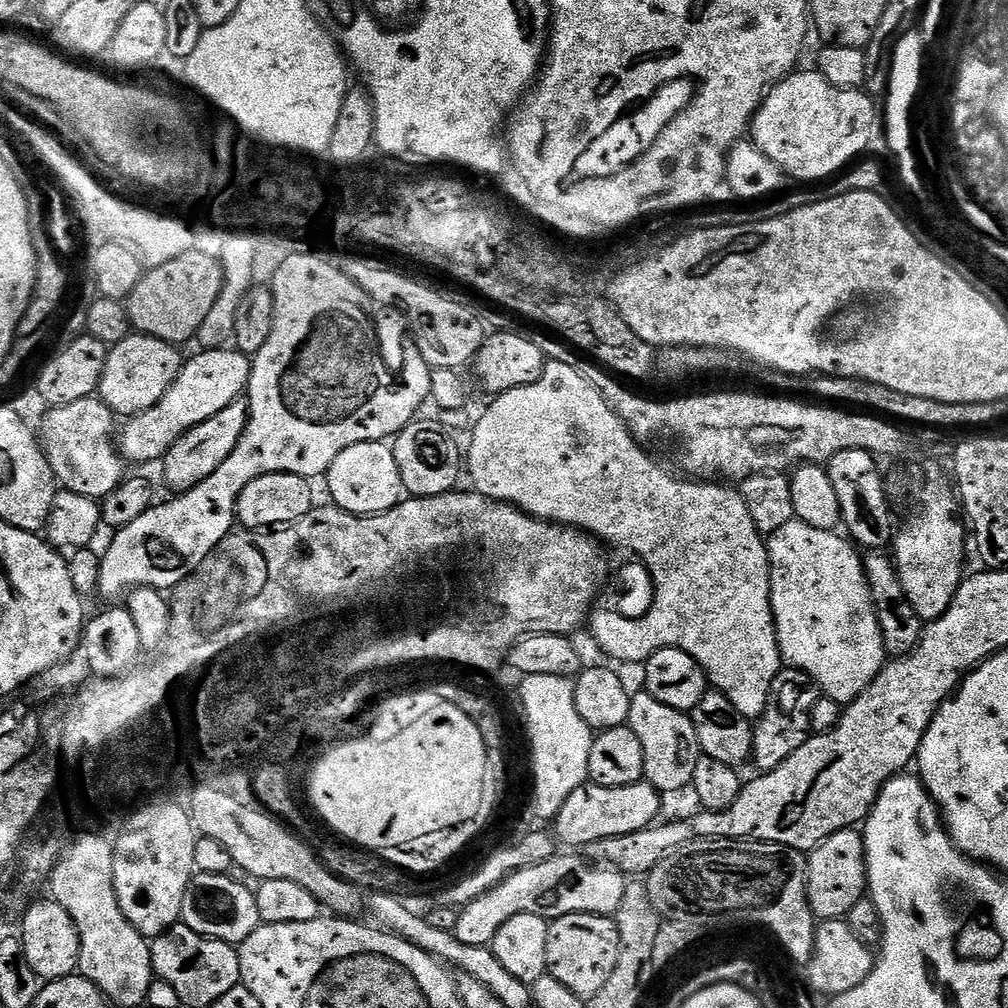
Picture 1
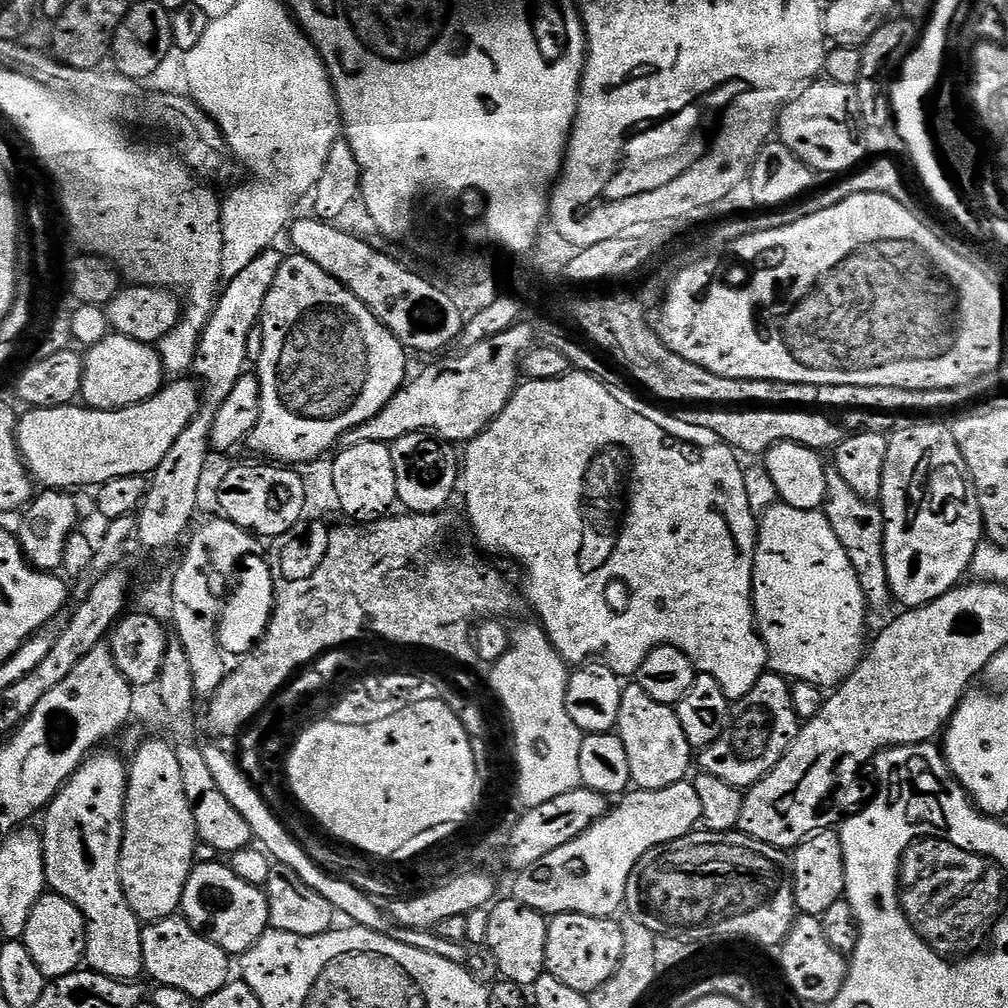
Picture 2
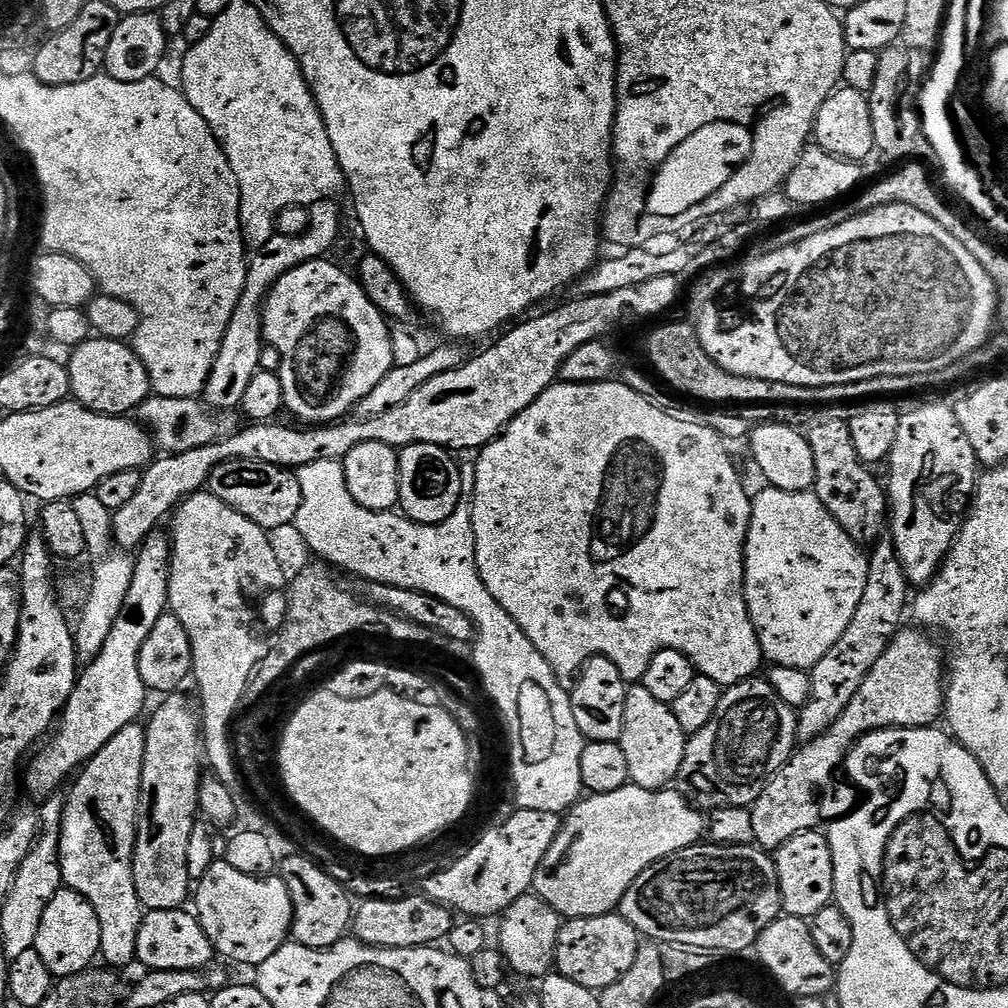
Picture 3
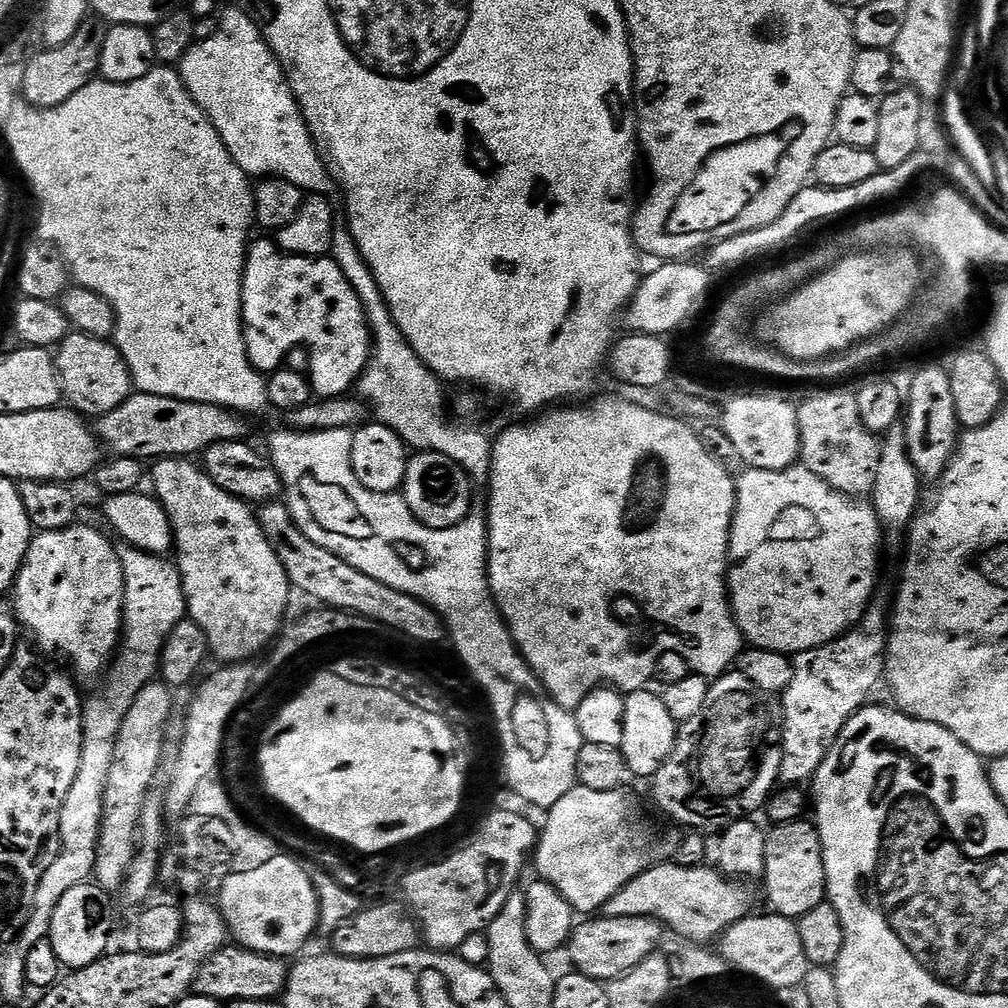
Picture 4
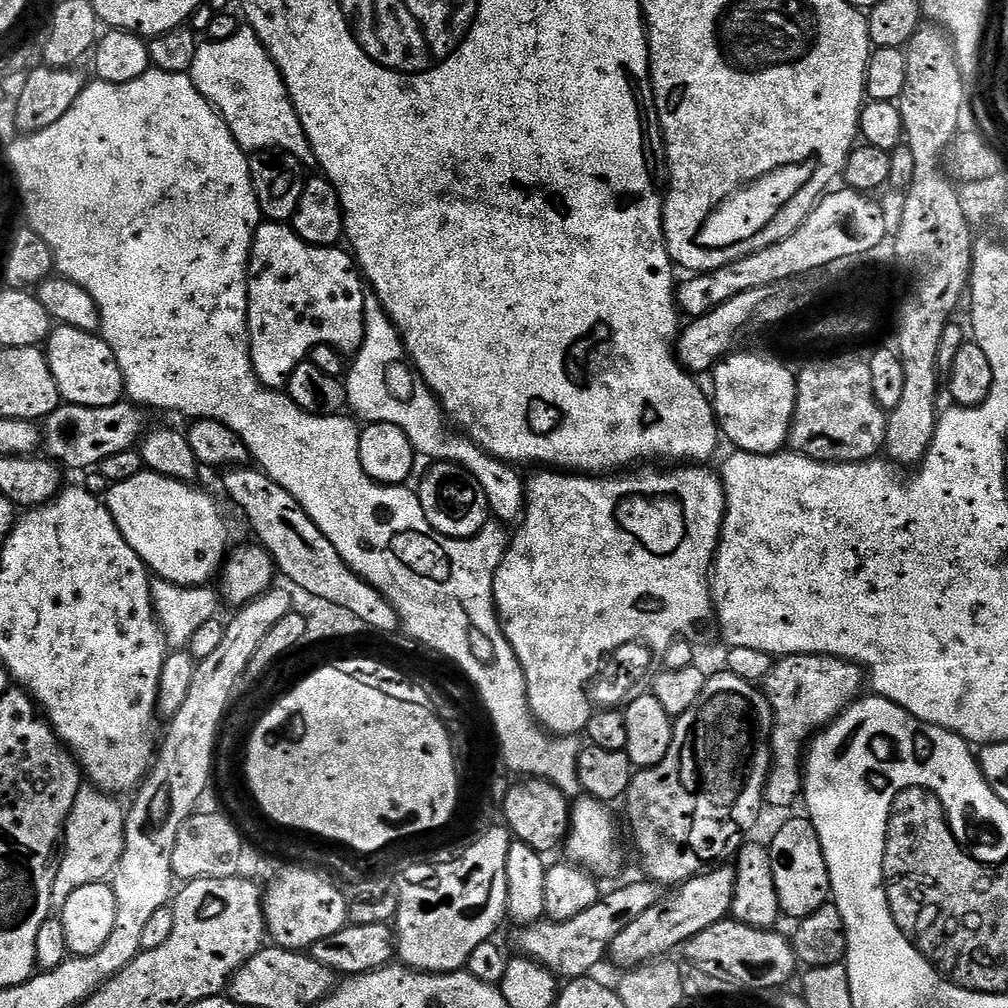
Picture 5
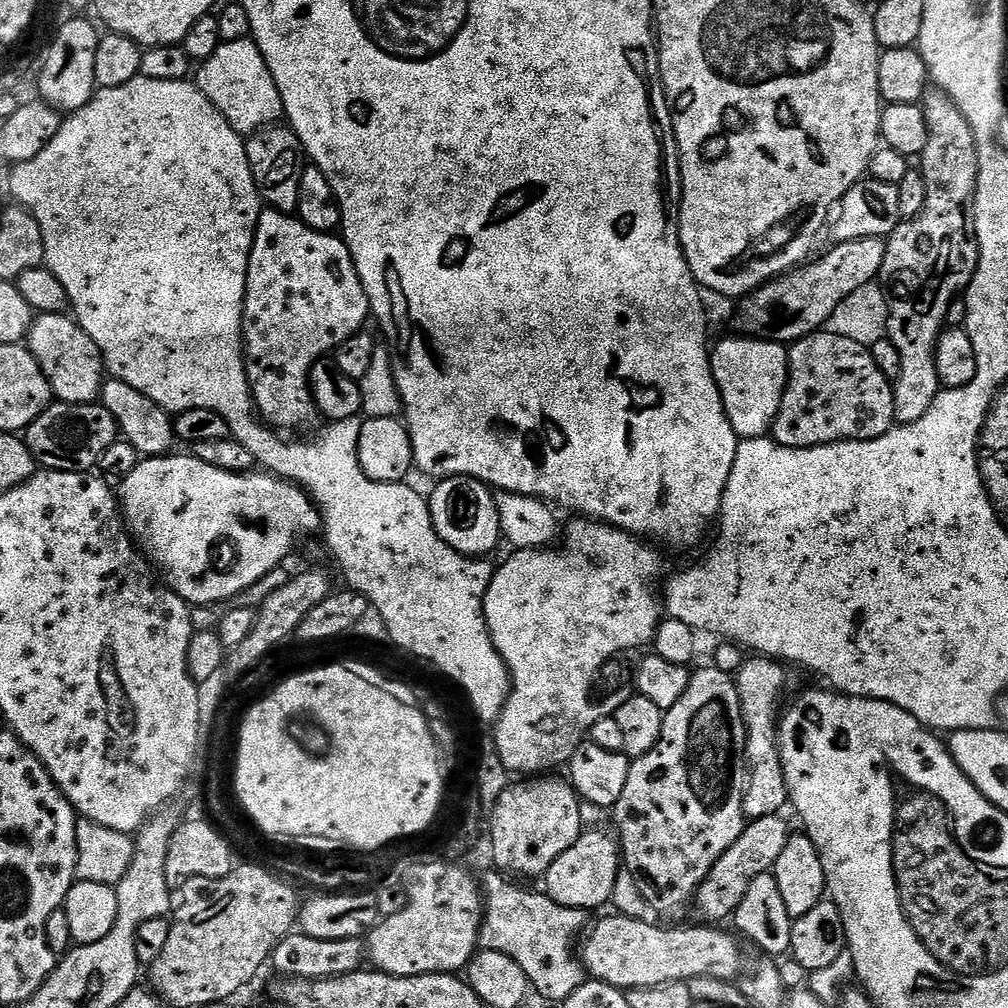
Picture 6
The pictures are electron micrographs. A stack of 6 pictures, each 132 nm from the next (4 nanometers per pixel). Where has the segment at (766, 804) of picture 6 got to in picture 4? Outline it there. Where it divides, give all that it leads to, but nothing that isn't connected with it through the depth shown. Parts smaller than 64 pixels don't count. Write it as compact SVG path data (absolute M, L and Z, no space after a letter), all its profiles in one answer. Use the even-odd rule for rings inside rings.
M873 603L860 623L837 640L795 653L793 678L782 693L784 729L780 747L784 750L779 783L804 786L822 766L838 734L869 703L872 691L885 679L890 639L889 605Z

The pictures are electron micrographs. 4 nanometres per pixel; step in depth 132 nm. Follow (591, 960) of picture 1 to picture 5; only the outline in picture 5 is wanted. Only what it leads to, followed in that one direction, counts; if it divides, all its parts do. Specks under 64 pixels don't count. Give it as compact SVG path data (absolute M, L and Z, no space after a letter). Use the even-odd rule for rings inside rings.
M724 866L713 867L716 868L713 872L705 870L693 876L691 880L683 881L679 886L665 891L659 902L650 906L650 910L646 910L646 914L638 914L638 918L634 918L630 922L630 926L626 926L617 934L612 944L608 946L607 959L609 961L612 959L620 967L620 970L635 968L653 960L659 960L672 954L676 947L677 951L681 946L687 944L694 934L706 930L706 926L714 926L719 920L725 919L732 910L736 870L732 866L728 866L728 868L720 867Z

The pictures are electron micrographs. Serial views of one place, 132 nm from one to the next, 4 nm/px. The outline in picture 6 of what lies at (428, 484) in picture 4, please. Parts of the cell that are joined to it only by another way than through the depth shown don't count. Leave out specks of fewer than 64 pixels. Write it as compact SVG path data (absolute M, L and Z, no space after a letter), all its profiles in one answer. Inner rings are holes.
M446 476L427 497L432 527L456 552L473 558L484 558L502 544L498 510L493 489L472 476Z

